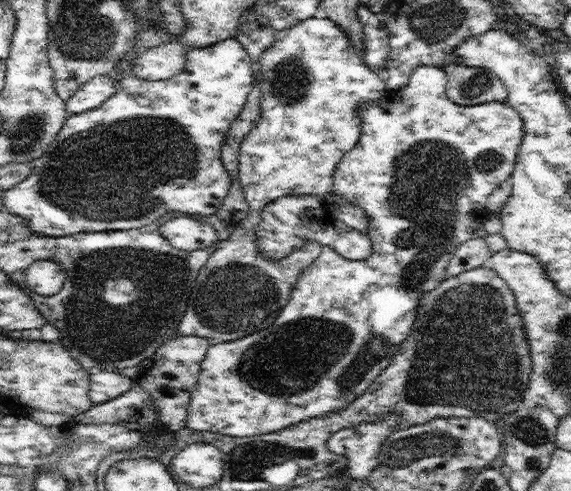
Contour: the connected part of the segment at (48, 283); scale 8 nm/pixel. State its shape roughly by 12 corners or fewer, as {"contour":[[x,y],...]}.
{"contour":[[37,260],[25,272],[37,296],[55,296],[67,282],[61,262]]}

